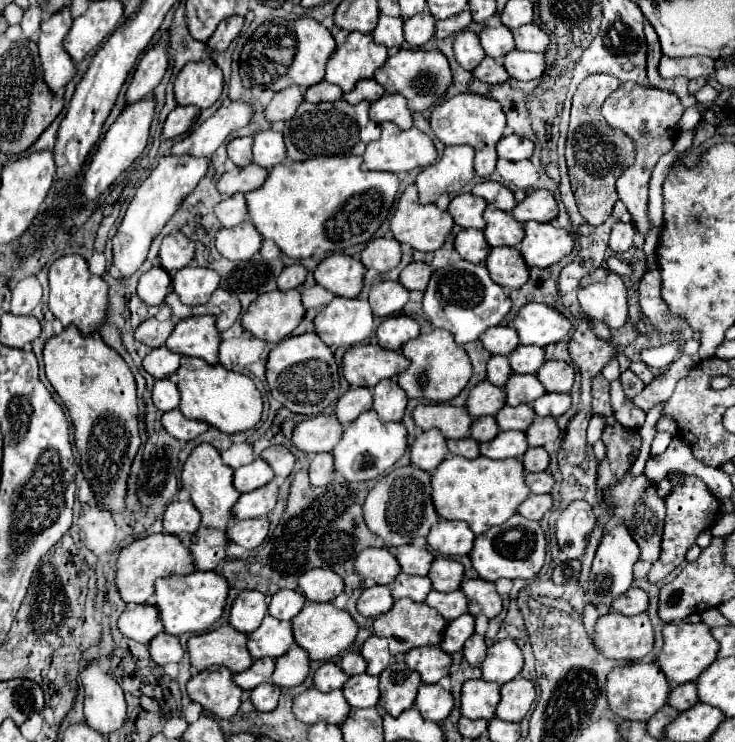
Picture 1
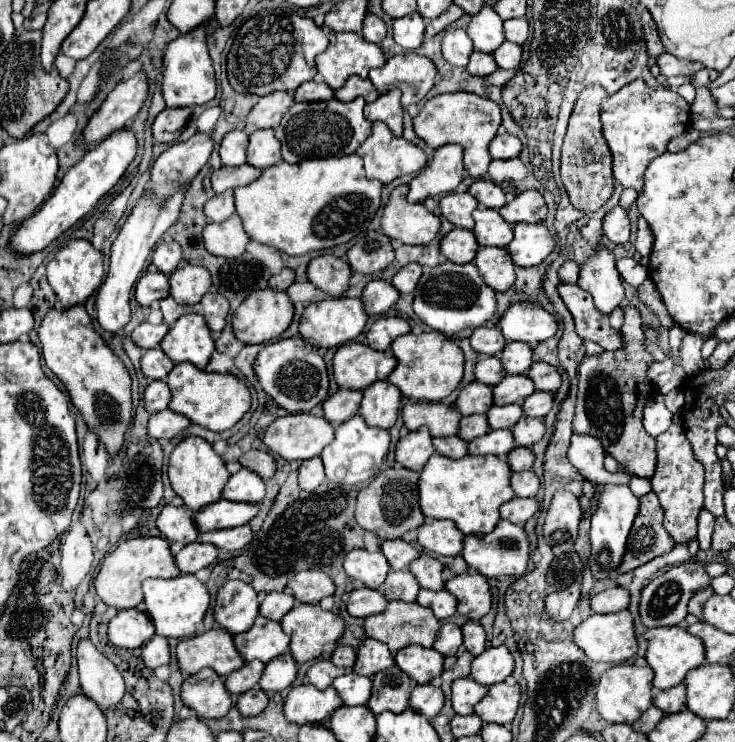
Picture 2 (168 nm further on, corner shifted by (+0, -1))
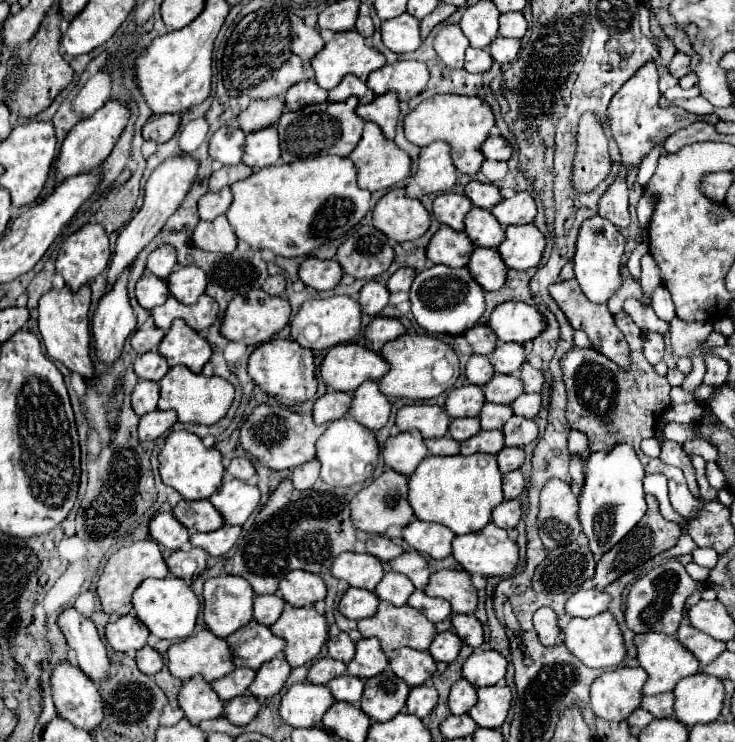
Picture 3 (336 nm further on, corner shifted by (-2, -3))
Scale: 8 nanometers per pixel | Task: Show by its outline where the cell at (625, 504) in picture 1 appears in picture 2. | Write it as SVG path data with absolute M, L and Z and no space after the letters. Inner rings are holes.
M656 494L640 498L640 510L630 530L624 560L618 572L630 572L656 556L662 556L674 548L674 540L662 526L662 508Z

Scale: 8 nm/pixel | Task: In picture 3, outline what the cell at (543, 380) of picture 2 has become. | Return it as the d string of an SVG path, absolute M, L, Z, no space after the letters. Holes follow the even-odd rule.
M528 362L522 364L520 368L520 378L524 384L524 392L540 392L544 384L544 374L538 368L532 368Z

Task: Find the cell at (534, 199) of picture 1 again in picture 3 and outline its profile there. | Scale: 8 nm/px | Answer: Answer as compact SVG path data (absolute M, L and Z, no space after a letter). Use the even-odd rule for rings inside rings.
M518 192L508 200L500 200L492 208L492 214L502 224L502 228L510 224L530 224L536 216L536 204L528 192Z

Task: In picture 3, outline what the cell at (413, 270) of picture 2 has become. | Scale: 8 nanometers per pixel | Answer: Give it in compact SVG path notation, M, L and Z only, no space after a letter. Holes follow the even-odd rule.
M400 268L400 270L396 270L390 276L390 280L388 280L388 290L390 292L398 292L398 290L408 292L414 276L416 276L416 270L414 268Z

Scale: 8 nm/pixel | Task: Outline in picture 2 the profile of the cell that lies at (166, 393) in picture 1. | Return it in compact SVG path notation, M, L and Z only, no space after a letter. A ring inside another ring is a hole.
M154 380L148 384L144 392L144 406L150 414L168 408L170 400L172 400L172 392L168 390L168 384L164 380Z

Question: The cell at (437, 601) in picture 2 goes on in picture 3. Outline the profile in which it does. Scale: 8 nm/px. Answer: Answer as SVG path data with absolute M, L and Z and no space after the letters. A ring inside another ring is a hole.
M416 590L416 592L410 596L408 604L410 604L412 608L418 608L418 610L420 610L428 620L432 620L434 624L440 622L440 620L444 620L444 618L448 618L448 616L452 614L452 608L450 608L450 604L448 604L446 600L442 600L442 598L430 598L430 596L426 596L422 590Z

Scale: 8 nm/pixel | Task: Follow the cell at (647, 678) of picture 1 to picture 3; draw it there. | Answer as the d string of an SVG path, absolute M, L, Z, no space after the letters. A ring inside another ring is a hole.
M620 666L608 672L602 672L592 688L590 688L590 708L596 716L604 718L604 720L626 720L638 706L642 700L642 686L648 680L648 674L642 668L628 668L628 666Z

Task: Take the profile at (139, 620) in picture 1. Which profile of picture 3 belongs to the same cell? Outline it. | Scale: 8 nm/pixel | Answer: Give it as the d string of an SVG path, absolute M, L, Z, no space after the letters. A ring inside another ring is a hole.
M134 614L120 616L116 622L110 622L106 626L106 640L116 652L130 652L140 650L148 640L148 628L138 622Z

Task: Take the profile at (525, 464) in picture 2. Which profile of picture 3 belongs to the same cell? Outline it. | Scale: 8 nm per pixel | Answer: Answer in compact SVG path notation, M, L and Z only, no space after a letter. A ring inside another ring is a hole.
M502 448L498 454L496 454L496 460L498 460L498 468L500 472L512 472L512 470L518 470L524 462L524 452L522 448Z

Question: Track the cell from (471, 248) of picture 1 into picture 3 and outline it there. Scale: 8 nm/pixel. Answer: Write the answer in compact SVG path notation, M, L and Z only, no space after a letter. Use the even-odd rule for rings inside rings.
M440 226L440 230L430 238L426 246L426 258L434 264L462 268L468 264L472 250L474 244L466 232L456 232L448 226Z

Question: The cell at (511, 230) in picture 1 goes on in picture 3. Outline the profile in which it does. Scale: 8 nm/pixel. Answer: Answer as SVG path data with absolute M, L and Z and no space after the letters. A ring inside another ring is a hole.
M472 208L464 218L464 232L476 246L498 248L504 240L504 230L498 220L482 208Z

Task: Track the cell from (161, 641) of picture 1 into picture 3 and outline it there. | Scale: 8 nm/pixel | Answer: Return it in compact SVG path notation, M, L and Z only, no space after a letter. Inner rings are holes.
M144 646L142 650L136 652L136 664L138 664L140 672L144 672L144 674L156 674L156 672L160 672L160 668L162 668L164 662L162 662L162 656L154 648Z

